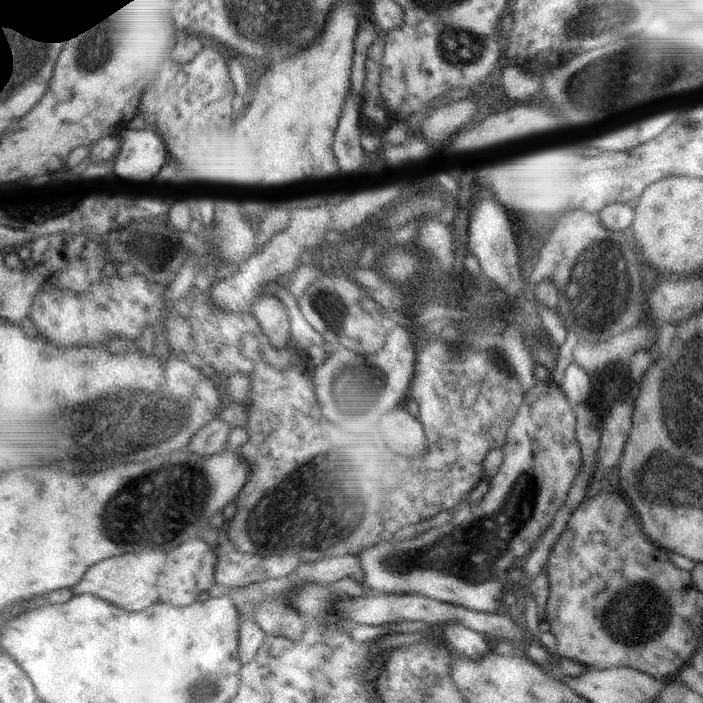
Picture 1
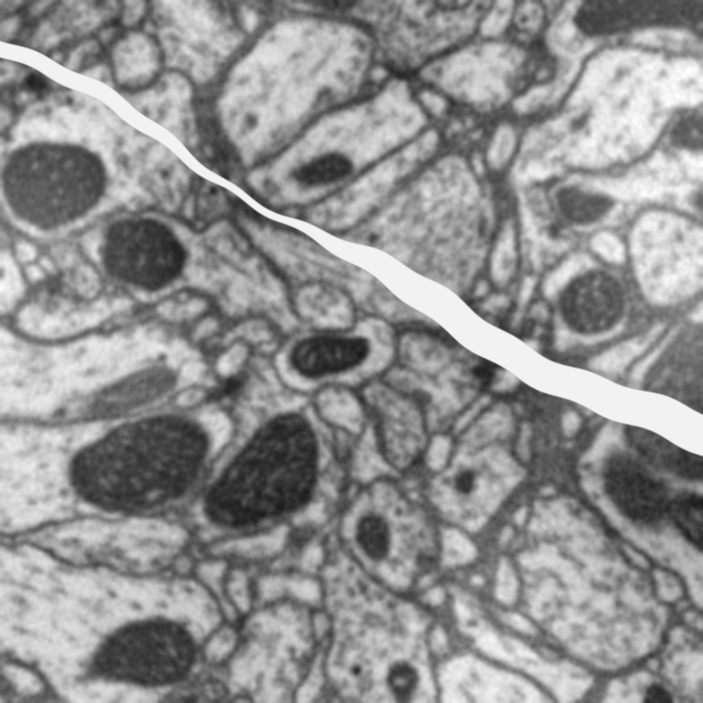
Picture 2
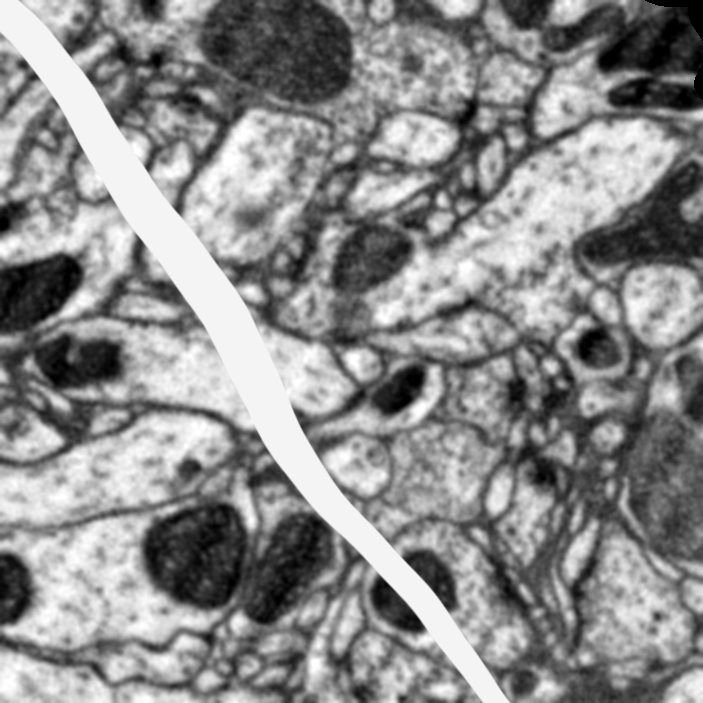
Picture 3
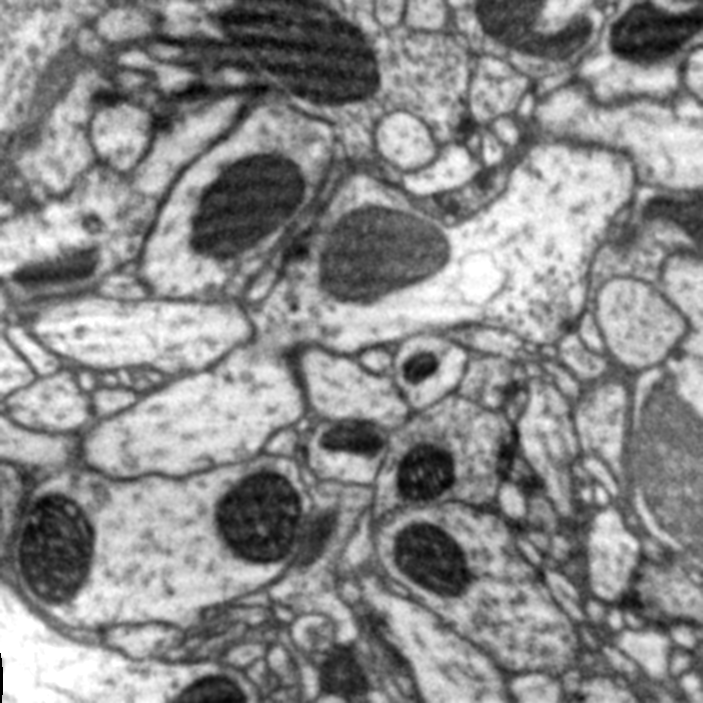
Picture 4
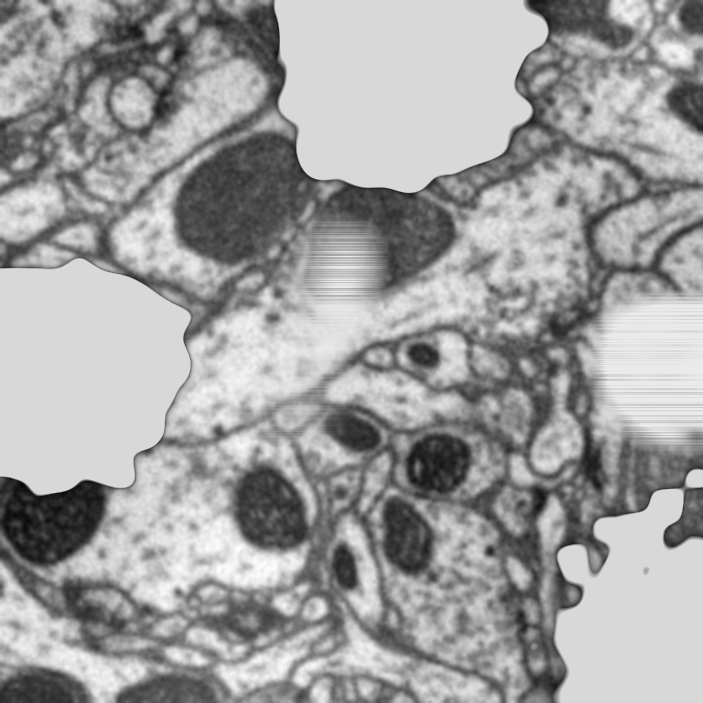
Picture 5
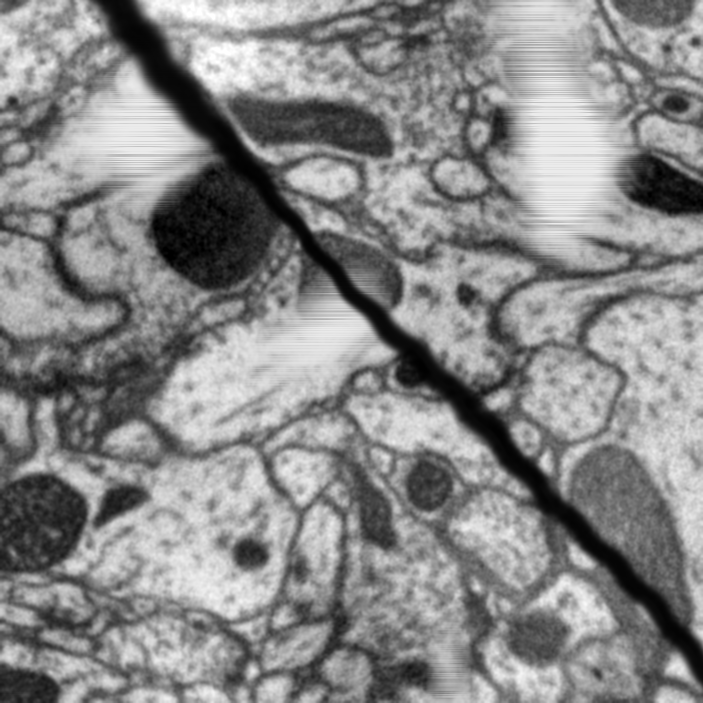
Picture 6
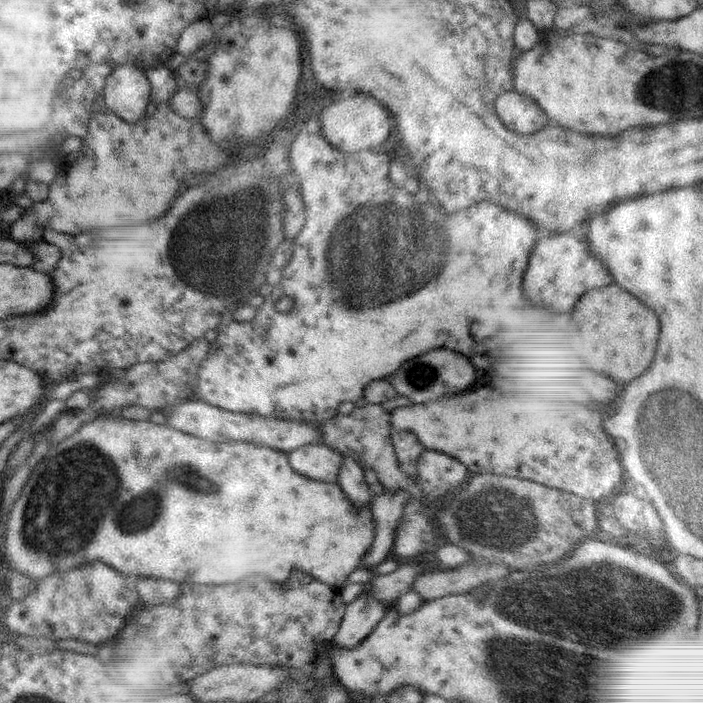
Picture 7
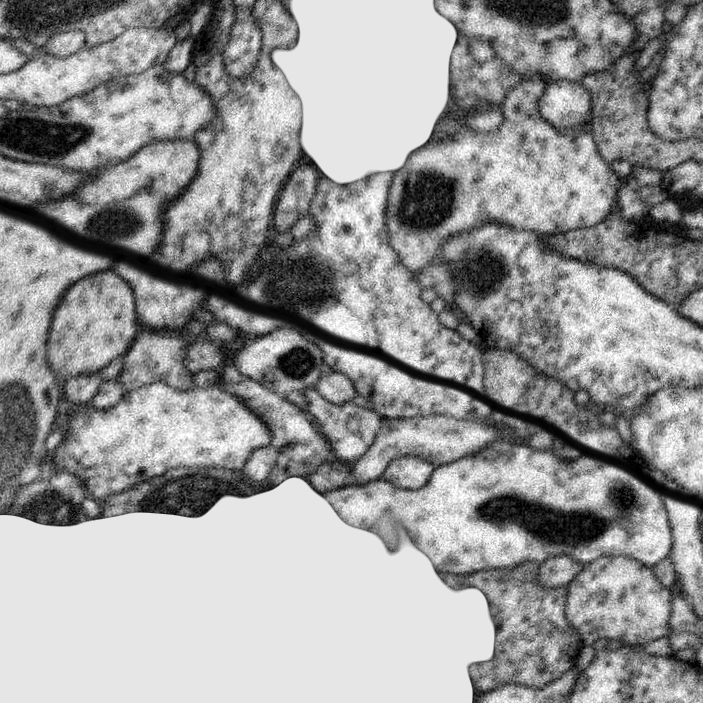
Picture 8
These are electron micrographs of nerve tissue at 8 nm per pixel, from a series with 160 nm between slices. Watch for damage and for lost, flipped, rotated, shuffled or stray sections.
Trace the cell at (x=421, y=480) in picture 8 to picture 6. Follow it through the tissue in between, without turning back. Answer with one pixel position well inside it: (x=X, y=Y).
(x=308, y=475)

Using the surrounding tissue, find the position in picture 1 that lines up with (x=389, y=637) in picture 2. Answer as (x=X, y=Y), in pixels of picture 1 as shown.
(x=429, y=669)

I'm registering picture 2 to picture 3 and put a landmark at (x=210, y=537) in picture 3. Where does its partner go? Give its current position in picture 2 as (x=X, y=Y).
(x=193, y=438)

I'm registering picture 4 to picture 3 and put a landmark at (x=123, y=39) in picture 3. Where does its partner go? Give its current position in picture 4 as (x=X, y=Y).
(x=117, y=15)

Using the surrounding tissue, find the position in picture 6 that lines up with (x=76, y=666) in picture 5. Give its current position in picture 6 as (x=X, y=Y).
(x=34, y=667)

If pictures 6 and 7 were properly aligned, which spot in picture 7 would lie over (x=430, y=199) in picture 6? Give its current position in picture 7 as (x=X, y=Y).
(x=484, y=133)

